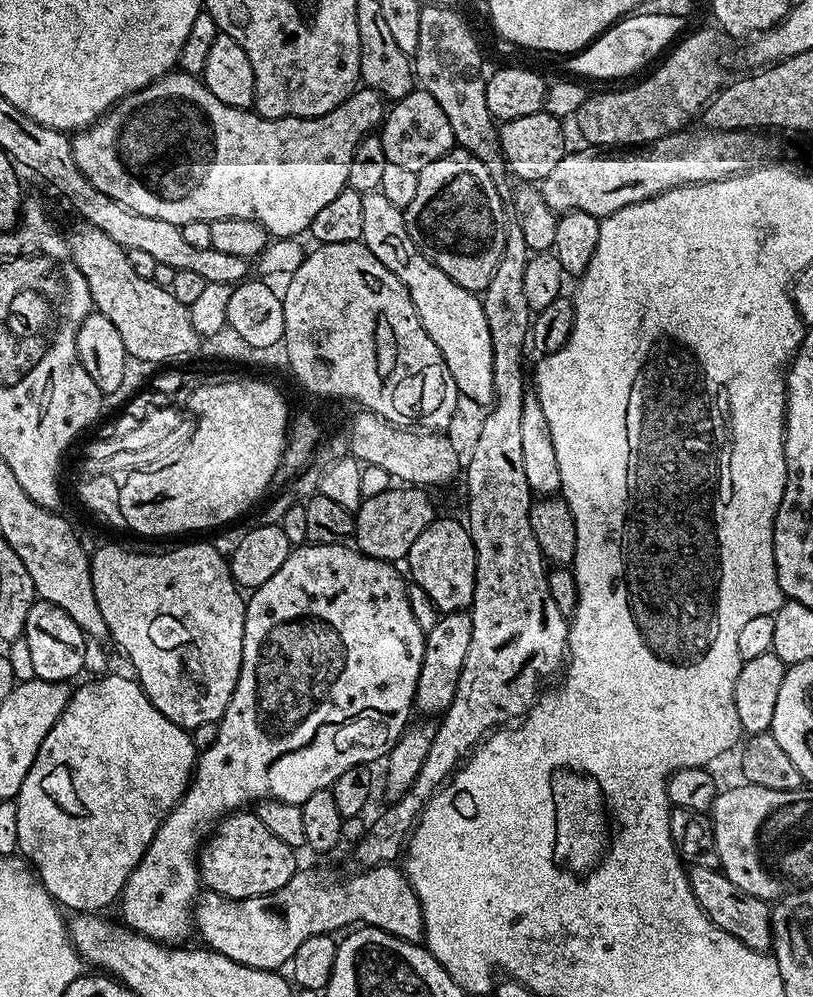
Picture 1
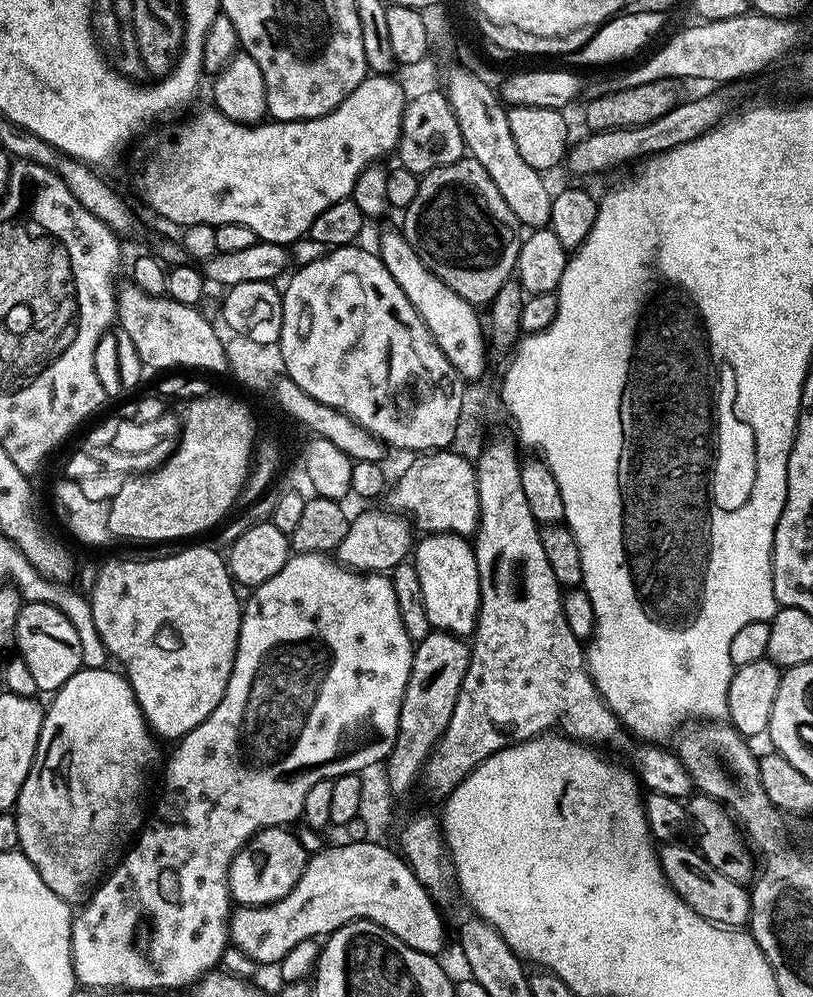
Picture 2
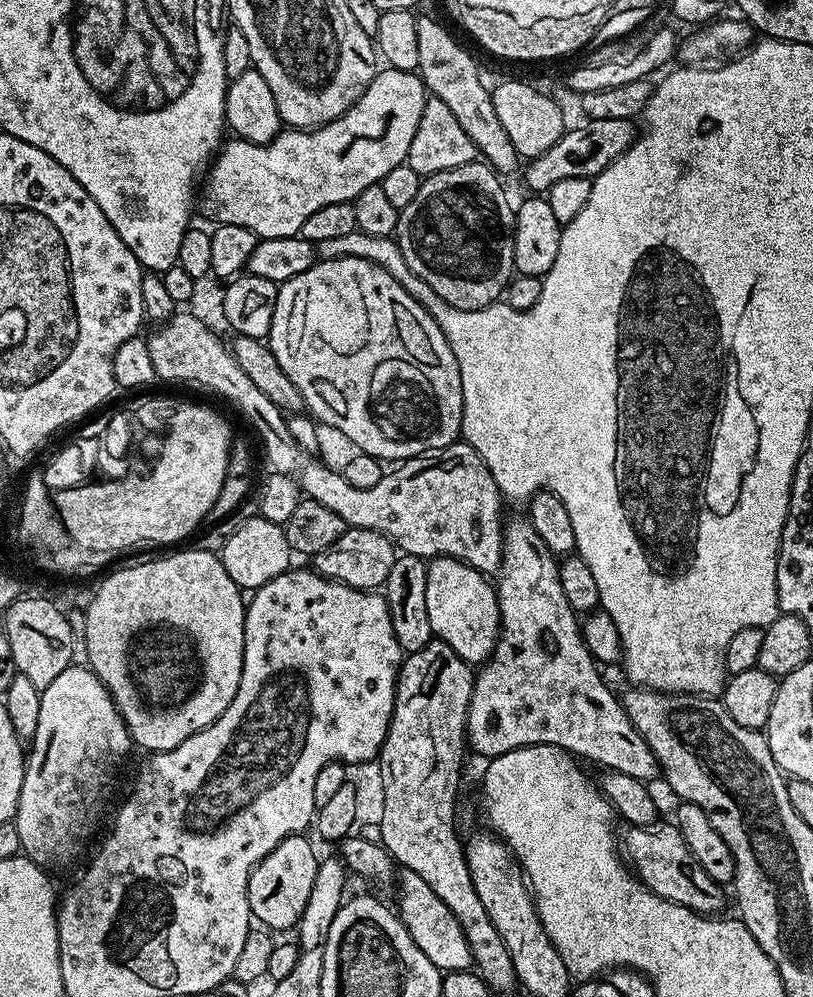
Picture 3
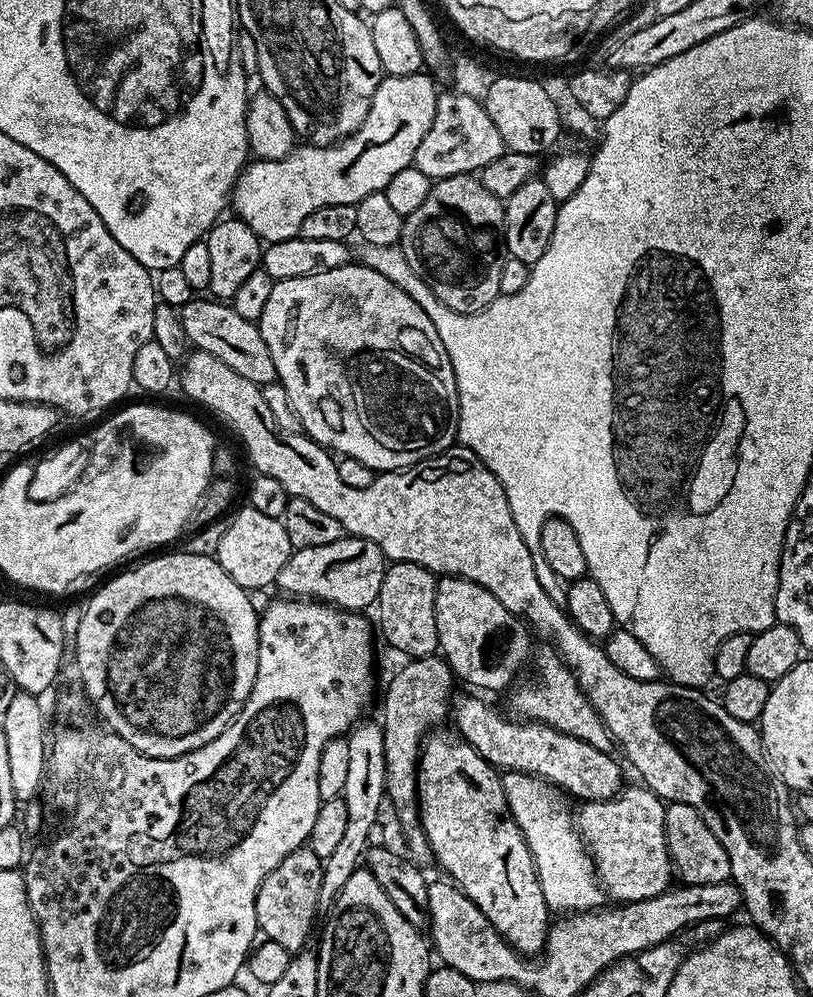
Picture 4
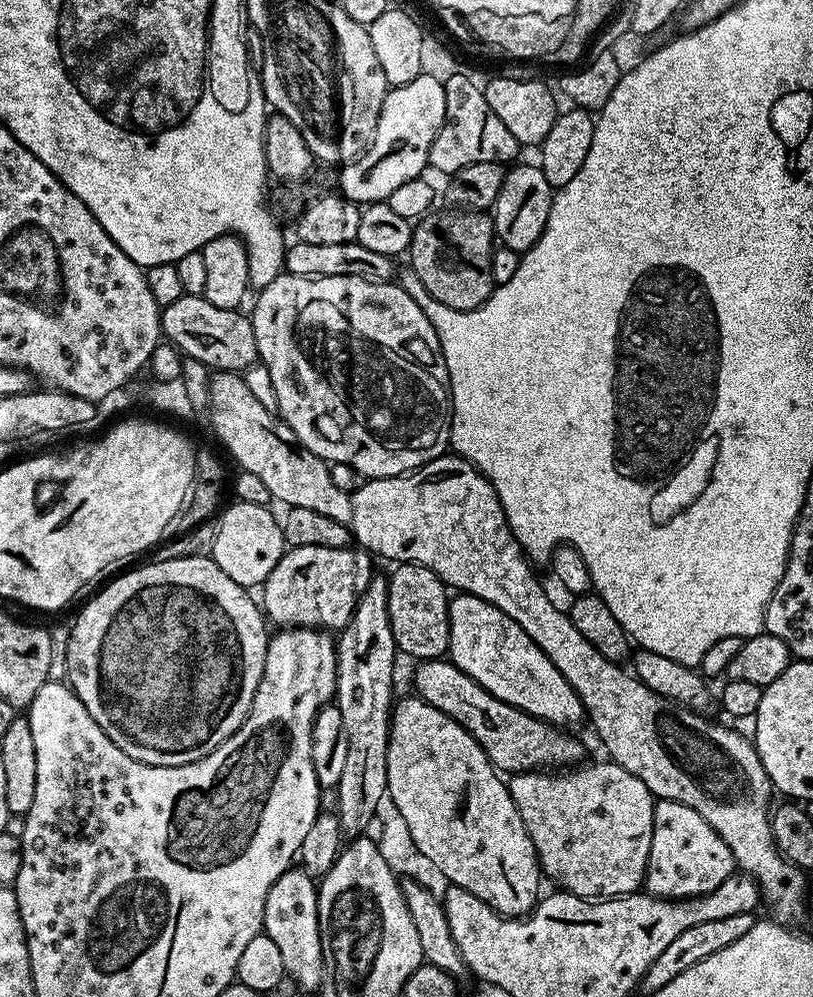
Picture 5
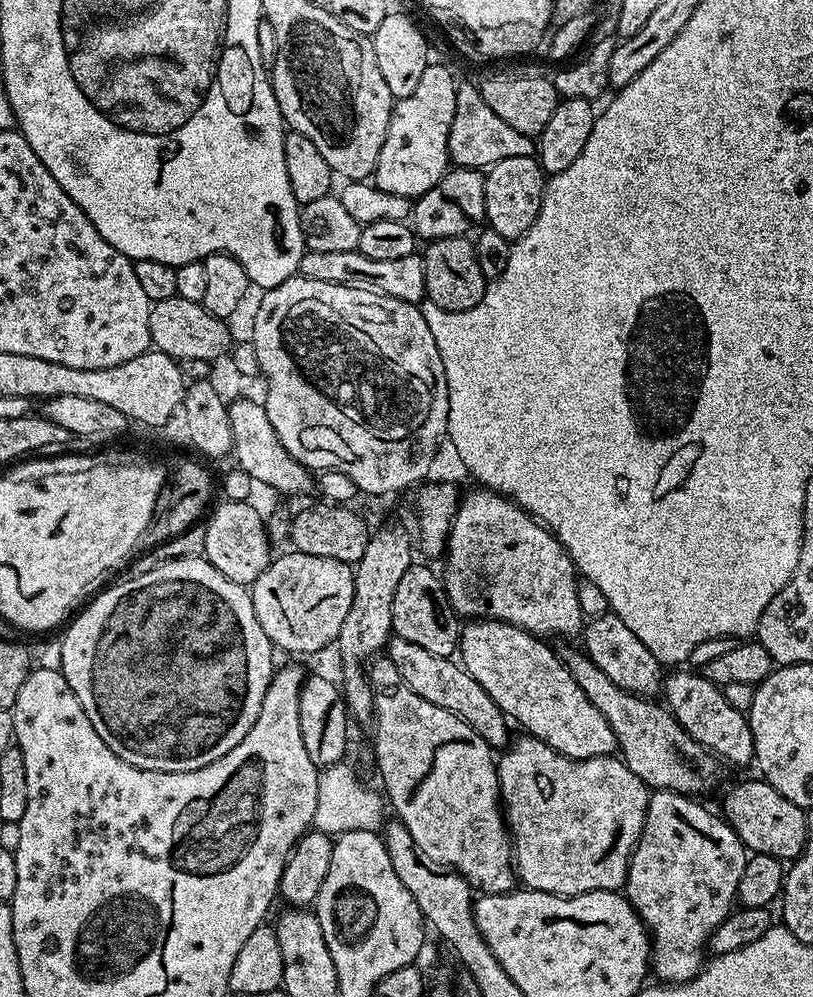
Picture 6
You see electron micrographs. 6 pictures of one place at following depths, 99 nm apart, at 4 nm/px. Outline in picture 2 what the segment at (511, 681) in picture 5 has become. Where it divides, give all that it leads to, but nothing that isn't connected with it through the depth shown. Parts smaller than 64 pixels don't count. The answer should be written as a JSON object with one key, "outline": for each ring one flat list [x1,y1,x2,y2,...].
{"outline":[[449,532,424,534,415,541,414,563,422,586,426,618,433,629,461,638,471,637,480,613,480,579,475,547,465,537]]}

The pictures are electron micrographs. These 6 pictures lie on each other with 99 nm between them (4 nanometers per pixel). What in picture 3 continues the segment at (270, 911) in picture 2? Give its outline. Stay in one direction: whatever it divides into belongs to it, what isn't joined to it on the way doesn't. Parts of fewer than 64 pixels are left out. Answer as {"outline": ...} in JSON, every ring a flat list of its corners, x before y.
{"outline":[[407,870,401,871,398,876,398,887,400,886,400,908,398,915,400,921,406,926,410,938,434,962,434,966,440,969,441,973,445,972,463,972,473,967,470,946,466,942,466,934,462,934,462,926,454,914,450,914,450,906,418,878,418,874]]}

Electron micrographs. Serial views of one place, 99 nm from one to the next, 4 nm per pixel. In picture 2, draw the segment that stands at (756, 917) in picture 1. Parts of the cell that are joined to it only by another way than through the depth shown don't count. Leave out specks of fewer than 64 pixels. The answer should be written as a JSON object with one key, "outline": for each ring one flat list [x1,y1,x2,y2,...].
{"outline":[[668,842,659,849,658,855,664,877,670,882,673,890,682,898,682,902,689,904,698,915,706,918,712,924,719,924,725,928,743,929,747,925,748,915,752,912,752,897,745,885,734,882,730,878,726,878,726,874,714,870,714,866,710,866,710,862,706,862,706,858,695,847,683,848,680,842]]}

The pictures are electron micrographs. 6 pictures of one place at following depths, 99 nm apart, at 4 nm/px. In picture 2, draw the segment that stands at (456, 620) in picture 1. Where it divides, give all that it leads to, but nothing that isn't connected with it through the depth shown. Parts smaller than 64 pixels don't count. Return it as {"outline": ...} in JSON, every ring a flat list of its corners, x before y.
{"outline":[[433,630,425,640,415,645,410,678,406,682,406,694,402,698,398,718,398,734,386,761,389,786,393,793,408,792,412,783,421,779,424,763,446,730,450,714,454,714,454,702,458,698,462,678,466,678,469,655,469,645,450,632]]}

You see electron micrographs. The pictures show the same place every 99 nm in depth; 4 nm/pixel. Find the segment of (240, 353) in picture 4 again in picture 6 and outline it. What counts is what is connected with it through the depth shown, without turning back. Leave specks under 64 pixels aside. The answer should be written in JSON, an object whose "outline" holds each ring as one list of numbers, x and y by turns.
{"outline":[[174,295,165,300,153,303,150,310,150,338,152,348,157,352,165,352,177,361,205,360,211,362,225,355,233,347,234,337,221,317,210,314,203,304,186,302,186,298]]}

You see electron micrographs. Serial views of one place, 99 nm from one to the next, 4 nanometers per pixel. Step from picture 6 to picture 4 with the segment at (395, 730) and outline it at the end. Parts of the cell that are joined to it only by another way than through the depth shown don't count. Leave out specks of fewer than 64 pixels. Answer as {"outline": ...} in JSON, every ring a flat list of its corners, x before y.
{"outline":[[432,734,427,737,420,745,420,763,416,770,416,783,418,785,418,824,422,829,425,838,428,839,431,855,436,856,436,860,445,868,447,875,453,884,460,891,465,892,474,902,474,906,478,906,478,910,482,910,482,914,486,914,486,918,494,926,494,930,498,930,498,934,507,942,509,946,516,949,517,952,528,958,539,957,544,950,544,944,548,941,548,929,550,927,550,910,546,906,546,898,542,894,542,886,540,879,536,873,534,866,534,858,530,854,530,850,524,841,524,835,520,833,520,828,514,822,514,818,508,809,506,802,506,794,504,793,504,782,501,773,492,767,490,762,486,762,486,758,482,758,482,754,478,754,478,750,474,750,466,741,452,736,436,736]]}

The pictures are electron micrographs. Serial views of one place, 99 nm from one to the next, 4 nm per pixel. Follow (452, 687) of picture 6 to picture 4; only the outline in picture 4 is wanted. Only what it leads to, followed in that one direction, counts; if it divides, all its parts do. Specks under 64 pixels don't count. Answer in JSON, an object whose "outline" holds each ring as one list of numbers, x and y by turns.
{"outline":[[457,695,450,708,450,716,453,721,456,719,457,730,455,731,459,739,466,741,474,750,478,750,478,754,482,754,482,758,486,758,486,762,490,762,497,770,537,776,540,780,548,781,553,788,563,790,569,797,577,796,577,801,580,802,609,800,625,787,626,781,624,781,623,774,620,773,621,761,611,760,608,752,598,750,598,746,590,746,590,742,582,742,582,738,562,734,562,730,554,730,545,724,525,722,520,718,507,720,494,705,483,704,476,696]]}

